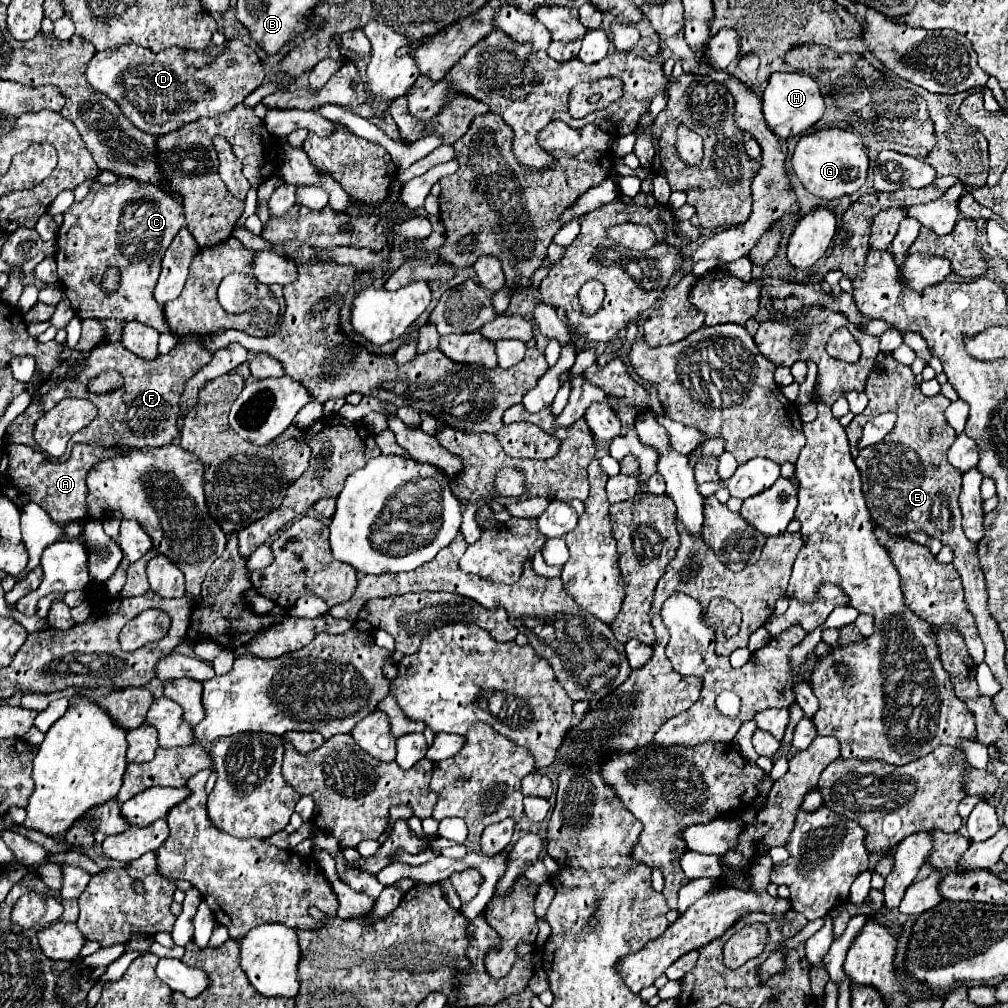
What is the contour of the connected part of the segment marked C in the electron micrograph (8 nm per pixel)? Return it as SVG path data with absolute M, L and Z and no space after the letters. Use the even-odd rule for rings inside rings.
M118 177L112 185L94 181L86 199L72 203L64 211L64 223L58 229L58 251L54 259L74 313L82 319L140 321L158 333L168 333L170 327L160 303L154 299L154 287L164 251L180 227L184 227L180 199L164 189L160 191L158 185L128 177ZM110 267L118 269L120 283L116 291L106 293L102 279Z

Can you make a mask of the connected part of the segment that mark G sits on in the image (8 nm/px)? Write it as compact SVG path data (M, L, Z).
M820 129L804 133L792 153L792 171L798 181L814 195L822 199L836 199L840 195L852 195L866 181L868 155L862 139L844 129Z

